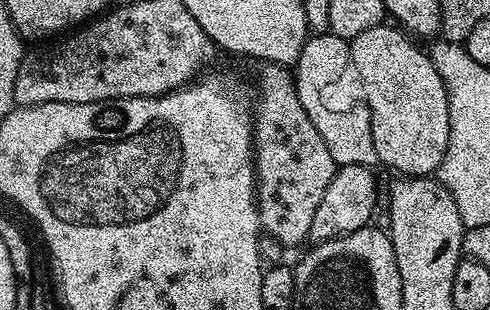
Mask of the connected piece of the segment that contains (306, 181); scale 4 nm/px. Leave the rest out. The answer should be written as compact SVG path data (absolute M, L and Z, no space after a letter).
M264 64L261 69L260 101L254 104L252 130L260 227L280 244L305 243L314 210L338 165L299 102L293 73L283 64Z

